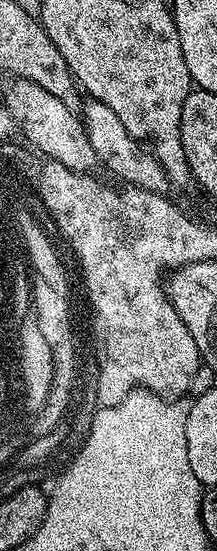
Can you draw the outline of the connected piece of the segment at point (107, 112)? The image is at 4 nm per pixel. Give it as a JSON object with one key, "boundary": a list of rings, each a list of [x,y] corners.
{"boundary":[[[86,98],[80,104],[79,118],[85,126],[87,141],[91,141],[91,149],[95,149],[98,164],[102,168],[105,166],[111,174],[118,175],[122,184],[154,191],[157,195],[165,195],[170,190],[171,184],[163,173],[163,165],[159,165],[152,150],[133,139],[131,133],[127,133],[123,121],[119,121],[117,114],[109,106],[103,105],[103,101]]]}

